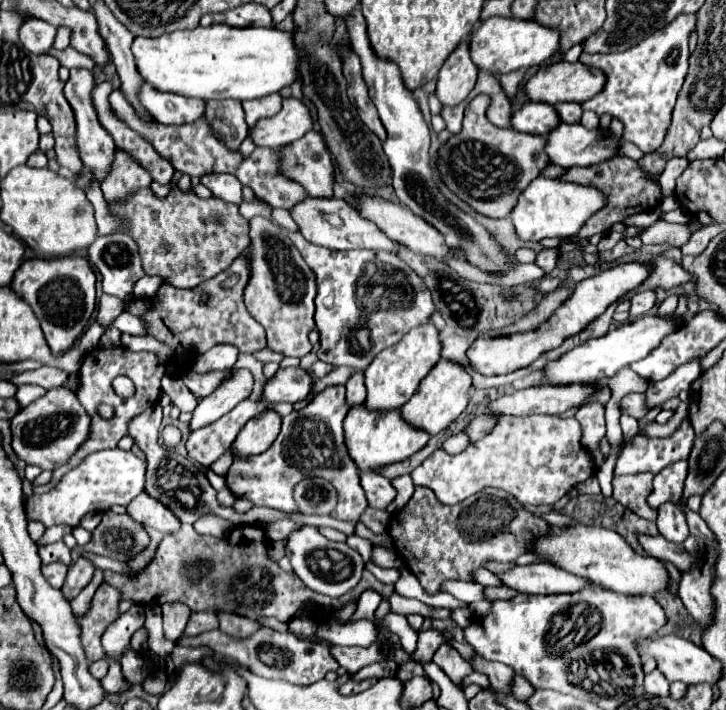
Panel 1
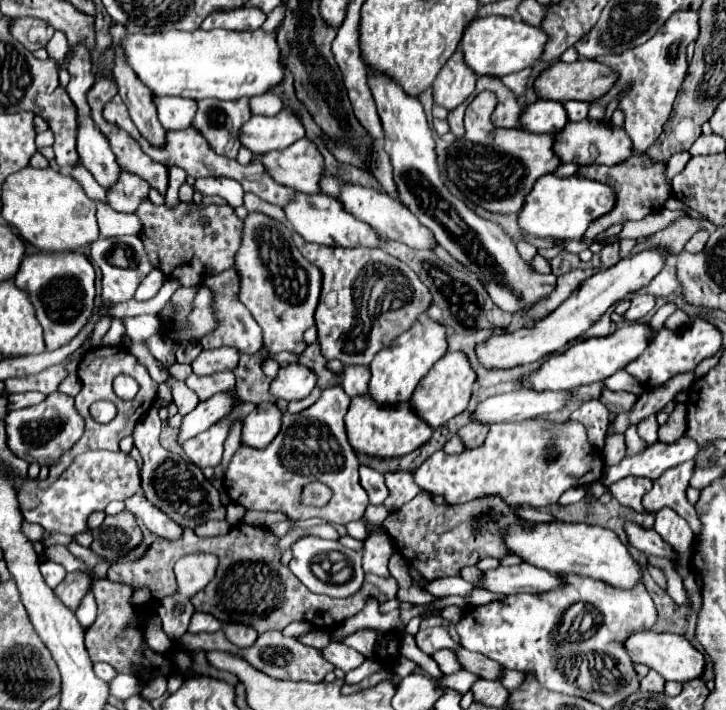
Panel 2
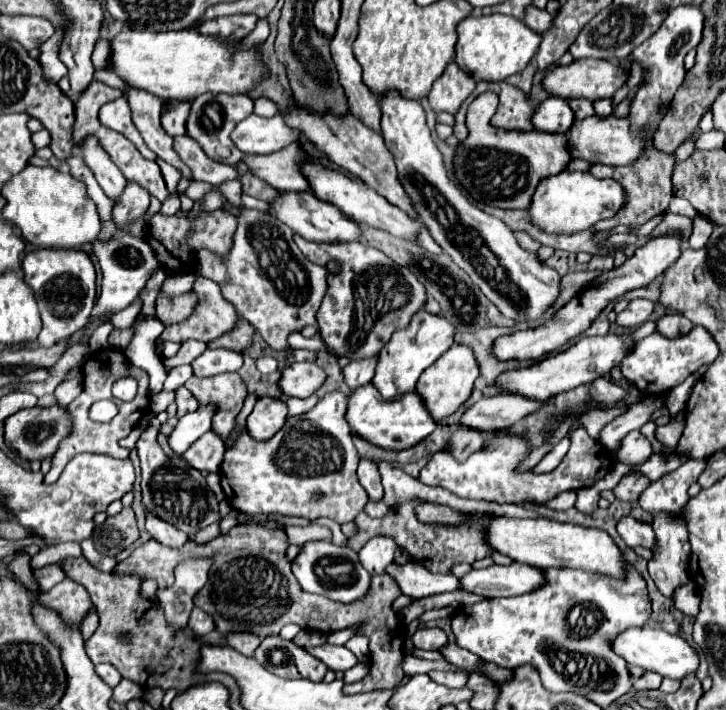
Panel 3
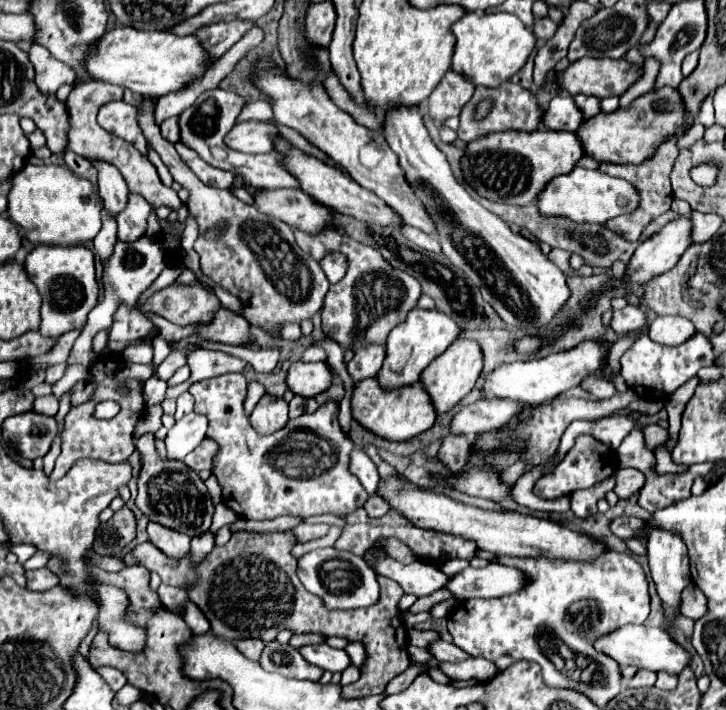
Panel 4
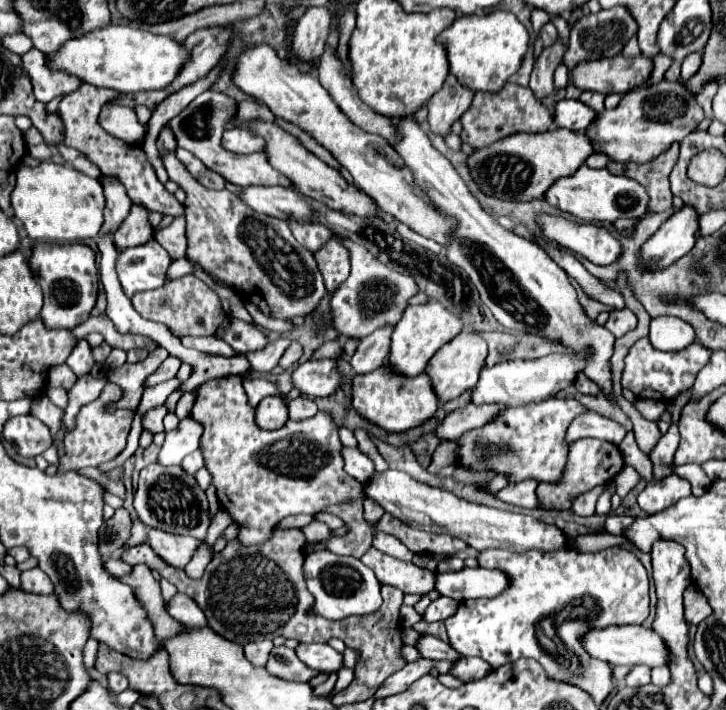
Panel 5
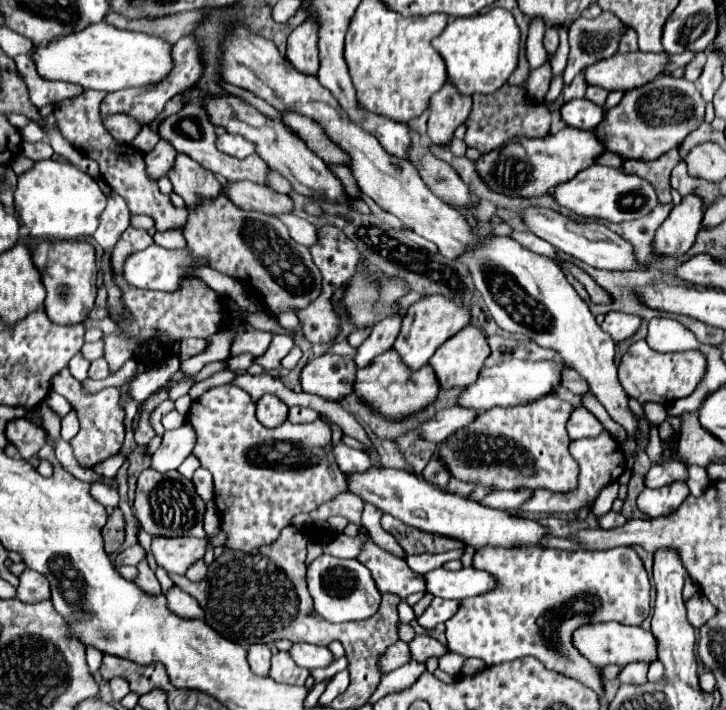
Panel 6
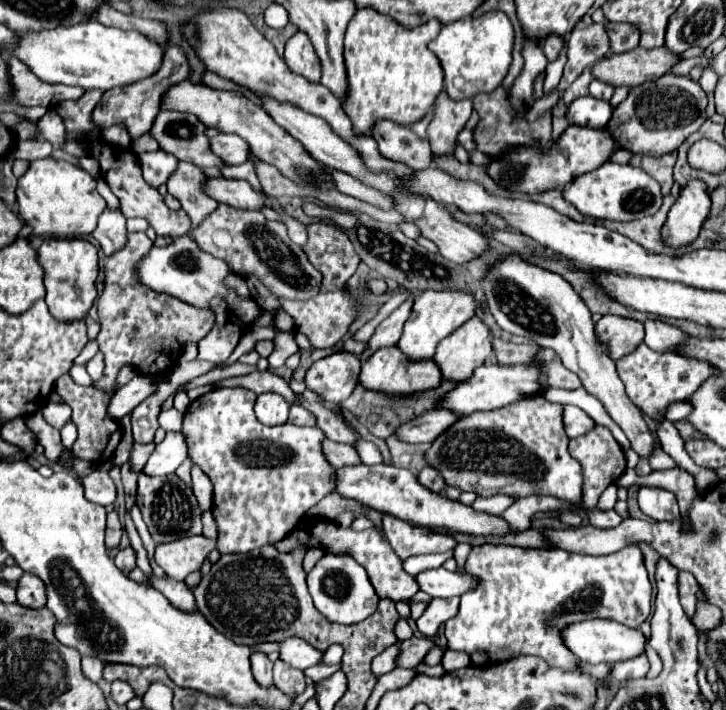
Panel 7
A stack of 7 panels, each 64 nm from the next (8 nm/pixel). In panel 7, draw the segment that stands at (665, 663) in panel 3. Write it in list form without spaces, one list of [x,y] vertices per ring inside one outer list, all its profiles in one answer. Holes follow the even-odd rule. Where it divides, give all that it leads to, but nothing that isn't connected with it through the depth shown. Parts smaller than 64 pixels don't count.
[[[582,620],[582,622],[574,622],[574,624],[568,624],[560,632],[560,636],[562,636],[564,646],[572,654],[576,654],[582,662],[590,662],[590,664],[600,664],[600,662],[614,664],[614,662],[620,662],[620,660],[630,660],[632,656],[638,656],[640,652],[644,652],[644,646],[648,642],[640,630],[616,624],[612,620]]]

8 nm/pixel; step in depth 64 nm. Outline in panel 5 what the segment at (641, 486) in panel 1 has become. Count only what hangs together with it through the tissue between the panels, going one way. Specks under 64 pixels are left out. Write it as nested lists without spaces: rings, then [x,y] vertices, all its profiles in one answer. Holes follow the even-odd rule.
[[[626,466],[622,472],[620,472],[620,476],[616,476],[616,494],[620,496],[620,498],[624,498],[634,486],[636,486],[636,482],[640,480],[640,474],[632,468],[632,466]]]

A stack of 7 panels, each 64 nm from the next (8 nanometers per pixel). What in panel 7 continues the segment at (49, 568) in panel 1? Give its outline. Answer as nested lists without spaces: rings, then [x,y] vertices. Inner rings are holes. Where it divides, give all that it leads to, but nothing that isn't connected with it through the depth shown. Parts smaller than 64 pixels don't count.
[[[28,572],[18,580],[18,604],[24,608],[42,608],[44,606],[44,584],[38,576]]]

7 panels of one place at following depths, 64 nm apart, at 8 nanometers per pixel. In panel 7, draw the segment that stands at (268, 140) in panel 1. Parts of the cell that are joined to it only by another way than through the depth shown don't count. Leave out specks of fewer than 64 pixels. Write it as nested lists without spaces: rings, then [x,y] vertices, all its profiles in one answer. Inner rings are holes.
[[[218,134],[216,138],[210,140],[210,148],[216,156],[220,156],[220,160],[226,166],[246,162],[246,156],[250,150],[248,144],[240,140],[240,136],[234,136],[234,134]]]

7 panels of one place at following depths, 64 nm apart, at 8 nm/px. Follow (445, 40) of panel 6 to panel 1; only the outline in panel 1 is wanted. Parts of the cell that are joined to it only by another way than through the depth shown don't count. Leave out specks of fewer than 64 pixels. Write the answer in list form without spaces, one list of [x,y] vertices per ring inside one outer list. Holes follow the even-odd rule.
[[[492,16],[482,20],[478,30],[470,34],[470,58],[478,66],[478,70],[488,70],[492,74],[506,74],[520,68],[538,66],[550,56],[558,52],[558,32],[552,28],[544,28],[534,20],[518,20],[518,18],[502,18]]]

